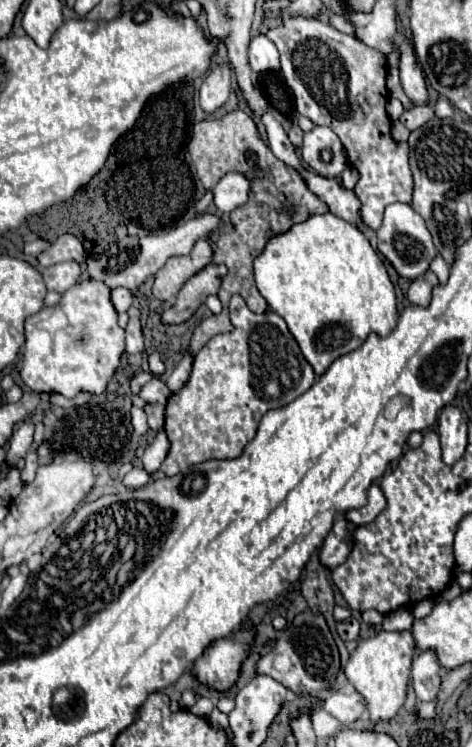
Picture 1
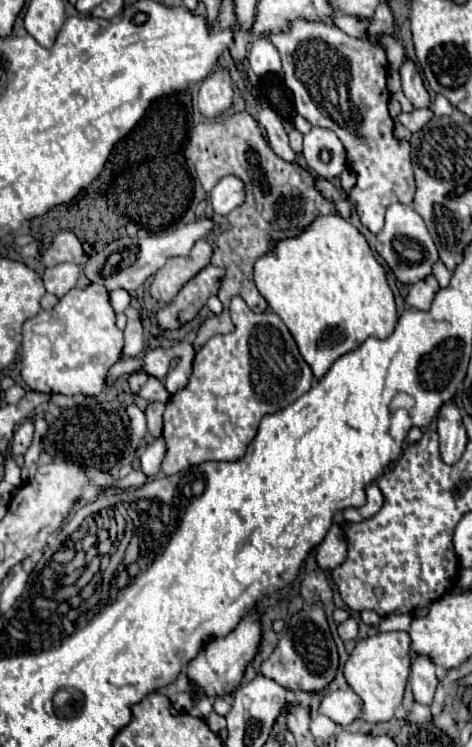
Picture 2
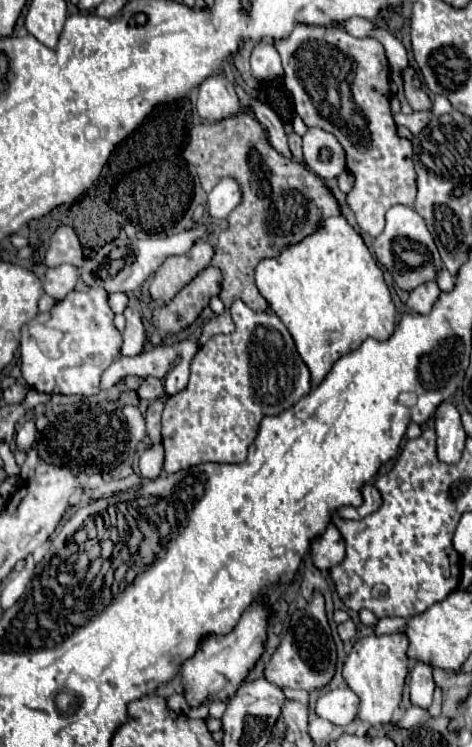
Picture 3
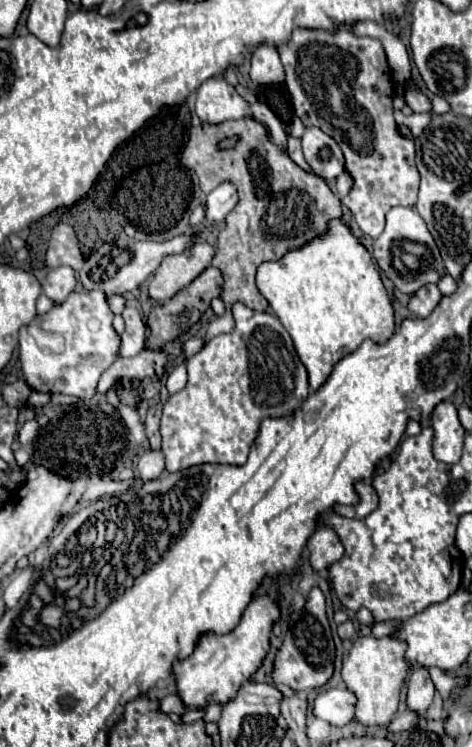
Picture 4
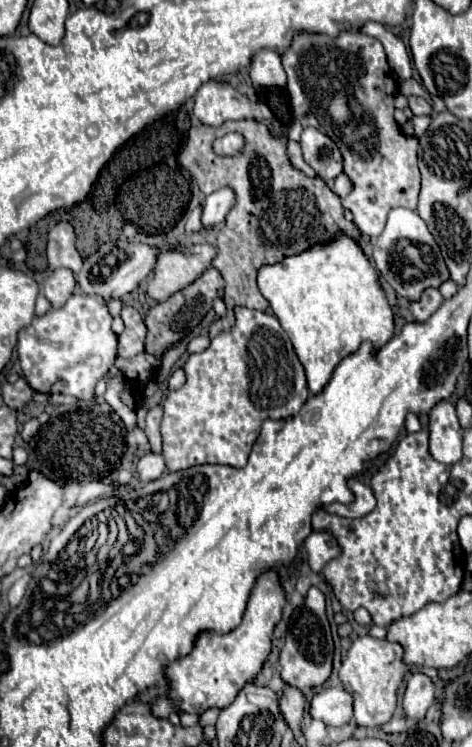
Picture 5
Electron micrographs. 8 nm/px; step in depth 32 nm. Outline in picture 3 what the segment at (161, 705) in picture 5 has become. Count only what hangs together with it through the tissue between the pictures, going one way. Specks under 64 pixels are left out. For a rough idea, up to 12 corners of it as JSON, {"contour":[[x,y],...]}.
{"contour":[[184,694],[168,698],[168,708],[186,714],[190,704]]}

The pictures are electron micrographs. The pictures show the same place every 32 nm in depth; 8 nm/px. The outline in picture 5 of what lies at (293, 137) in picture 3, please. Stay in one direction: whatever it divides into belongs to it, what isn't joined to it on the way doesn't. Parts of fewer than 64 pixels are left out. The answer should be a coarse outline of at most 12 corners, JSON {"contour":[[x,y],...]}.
{"contour":[[288,140],[288,156],[298,170],[316,176],[302,158],[300,142]]}

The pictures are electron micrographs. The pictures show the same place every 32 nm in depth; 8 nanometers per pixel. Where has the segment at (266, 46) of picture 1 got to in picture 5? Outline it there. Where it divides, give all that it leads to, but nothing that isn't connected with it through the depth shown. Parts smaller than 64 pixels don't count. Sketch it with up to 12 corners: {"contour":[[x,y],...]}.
{"contour":[[262,48],[252,56],[252,84],[286,86],[280,54]]}

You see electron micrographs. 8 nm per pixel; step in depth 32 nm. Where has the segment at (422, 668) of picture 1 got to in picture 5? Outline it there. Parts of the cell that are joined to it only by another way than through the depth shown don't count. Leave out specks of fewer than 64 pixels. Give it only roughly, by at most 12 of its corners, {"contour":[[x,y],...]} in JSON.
{"contour":[[424,672],[406,684],[404,712],[422,720],[434,700],[434,684]]}

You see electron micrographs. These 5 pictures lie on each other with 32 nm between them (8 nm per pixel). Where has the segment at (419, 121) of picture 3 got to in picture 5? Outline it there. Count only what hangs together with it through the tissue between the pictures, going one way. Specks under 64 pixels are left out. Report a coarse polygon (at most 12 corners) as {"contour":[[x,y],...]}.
{"contour":[[414,116],[398,120],[412,122],[414,136],[422,136],[430,124],[430,116]]}

